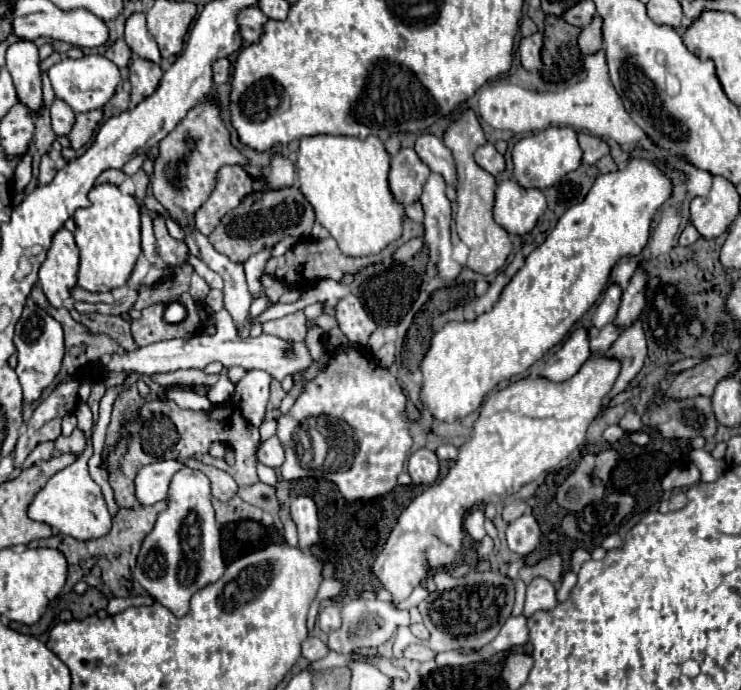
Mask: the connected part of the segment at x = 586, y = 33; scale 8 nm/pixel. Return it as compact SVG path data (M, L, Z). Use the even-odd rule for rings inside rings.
M594 15L592 21L590 21L590 25L580 31L578 45L580 45L580 49L582 49L584 55L596 53L602 47L602 29L600 27L602 27L602 21L600 21L598 15Z

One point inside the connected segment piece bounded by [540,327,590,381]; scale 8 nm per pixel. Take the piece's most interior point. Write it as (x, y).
(575, 350)

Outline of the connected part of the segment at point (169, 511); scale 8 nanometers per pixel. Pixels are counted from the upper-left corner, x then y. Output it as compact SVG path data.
M182 467L172 477L166 499L166 511L158 515L152 533L146 535L142 543L134 577L156 601L168 607L176 617L182 617L190 609L190 597L224 575L220 529L210 503L210 481L202 471Z

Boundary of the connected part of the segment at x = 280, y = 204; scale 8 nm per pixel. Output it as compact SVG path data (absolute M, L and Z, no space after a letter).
M296 185L284 189L254 191L248 197L244 197L244 201L236 209L222 217L220 225L210 233L208 239L214 245L214 249L226 255L230 261L246 261L250 255L274 247L280 239L288 235L294 235L296 239L310 237L314 221L314 209Z

